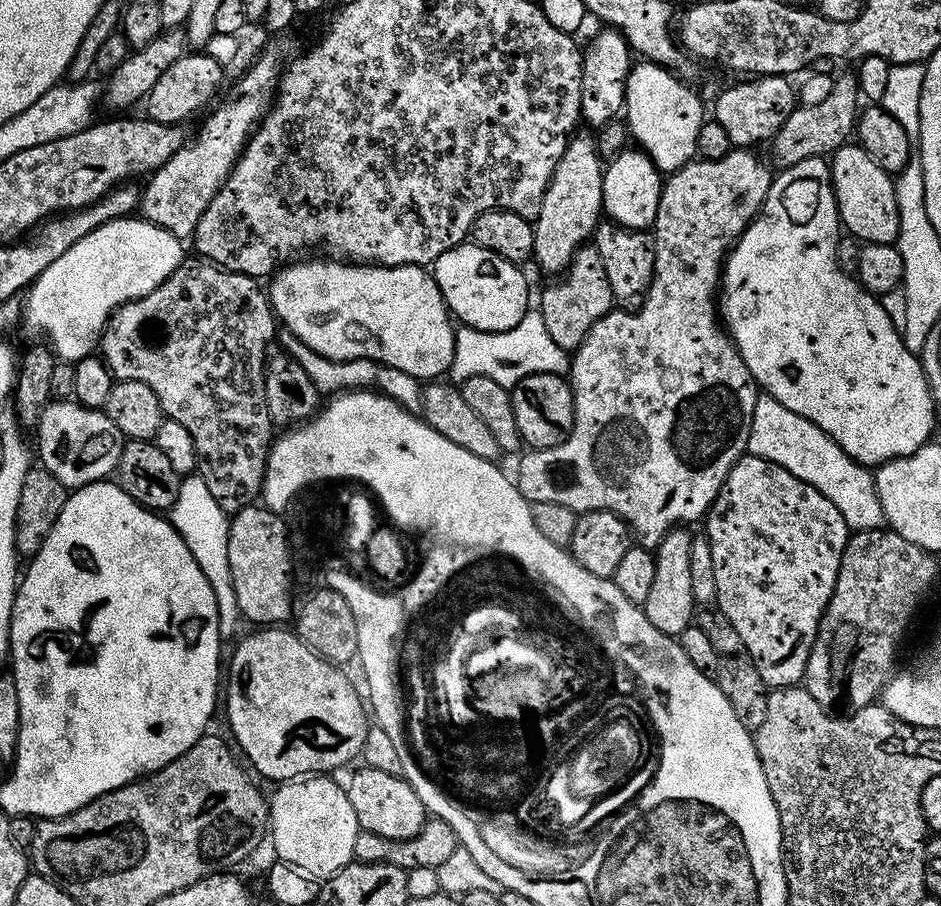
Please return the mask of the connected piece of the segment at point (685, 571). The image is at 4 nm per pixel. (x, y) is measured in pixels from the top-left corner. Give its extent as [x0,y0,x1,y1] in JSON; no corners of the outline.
[642,526,698,638]

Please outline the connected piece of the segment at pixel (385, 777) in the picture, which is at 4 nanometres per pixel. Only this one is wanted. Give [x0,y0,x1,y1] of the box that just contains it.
[346,766,426,840]

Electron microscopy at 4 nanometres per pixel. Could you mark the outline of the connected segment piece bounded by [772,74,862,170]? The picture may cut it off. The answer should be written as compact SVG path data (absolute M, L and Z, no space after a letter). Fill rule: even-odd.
M840 74L833 79L830 98L825 98L815 106L797 106L790 114L790 118L786 118L774 141L776 149L773 150L772 156L776 159L775 167L783 170L811 156L827 157L849 143L858 119L856 103L861 103L861 100L860 85L856 83L855 75Z

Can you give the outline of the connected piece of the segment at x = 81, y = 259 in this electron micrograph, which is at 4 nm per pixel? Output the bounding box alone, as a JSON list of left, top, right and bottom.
[22,218,186,362]

